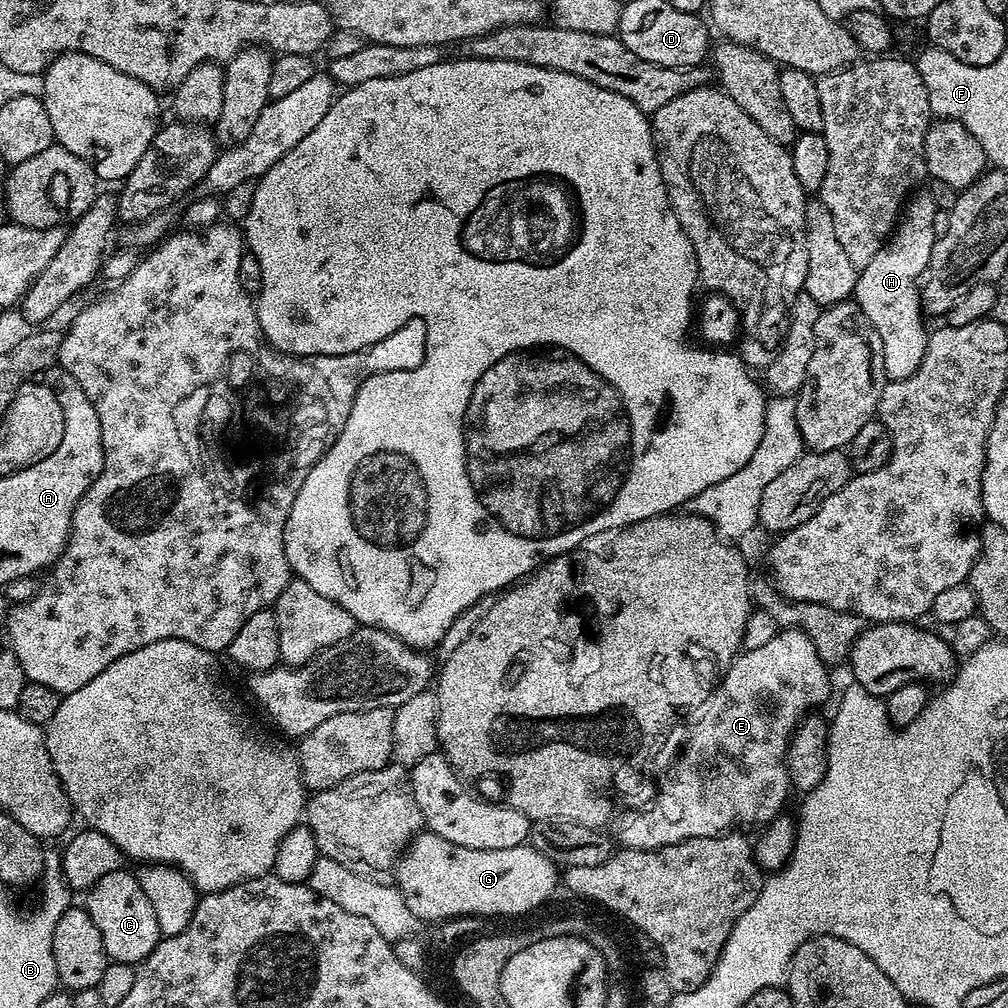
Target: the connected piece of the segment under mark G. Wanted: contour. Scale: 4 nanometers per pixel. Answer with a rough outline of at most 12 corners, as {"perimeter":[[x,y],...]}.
{"perimeter":[[421,830],[394,869],[417,921],[555,893],[527,843],[470,850]]}

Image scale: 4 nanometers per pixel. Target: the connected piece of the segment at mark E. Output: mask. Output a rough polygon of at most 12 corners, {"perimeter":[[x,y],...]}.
{"perimeter":[[797,628],[741,651],[620,848],[771,824],[788,743],[827,702]]}

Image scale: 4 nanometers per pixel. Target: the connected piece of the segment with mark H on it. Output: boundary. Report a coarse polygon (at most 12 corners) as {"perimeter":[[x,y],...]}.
{"perimeter":[[926,190],[859,269],[854,299],[882,338],[888,380],[928,349],[920,275],[937,211]]}

